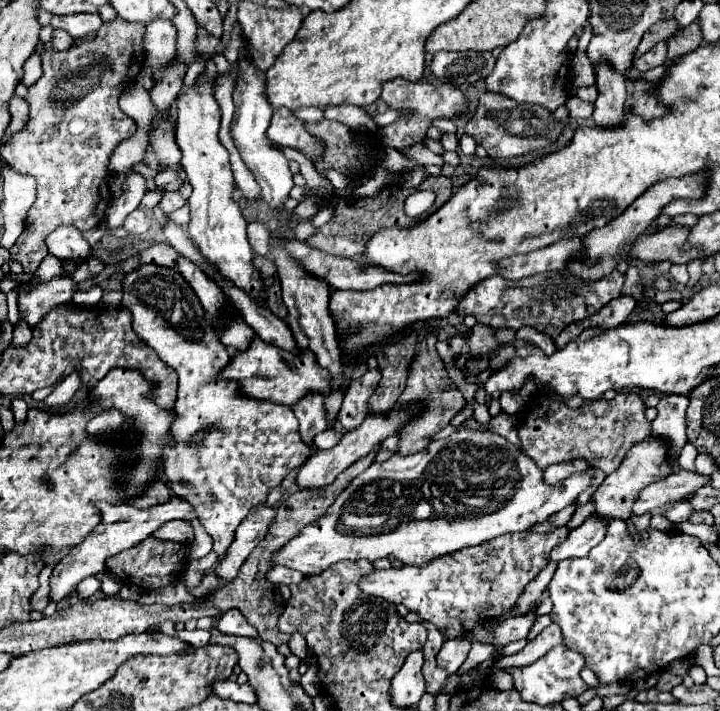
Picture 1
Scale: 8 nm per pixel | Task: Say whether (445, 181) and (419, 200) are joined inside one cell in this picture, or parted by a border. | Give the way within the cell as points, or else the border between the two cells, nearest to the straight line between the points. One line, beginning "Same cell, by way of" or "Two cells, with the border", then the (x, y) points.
Two cells, with the border (419, 188), (423, 191), (433, 191), (437, 196), (435, 198), (435, 203), (433, 204), (433, 206), (431, 206), (429, 210), (429, 213)

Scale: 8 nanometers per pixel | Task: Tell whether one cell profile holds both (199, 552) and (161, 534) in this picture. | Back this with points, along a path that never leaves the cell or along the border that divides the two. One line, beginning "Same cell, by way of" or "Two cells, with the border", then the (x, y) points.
Two cells, with the border (184, 520), (189, 522), (189, 524), (193, 527), (194, 530), (194, 540), (193, 542), (187, 544)

